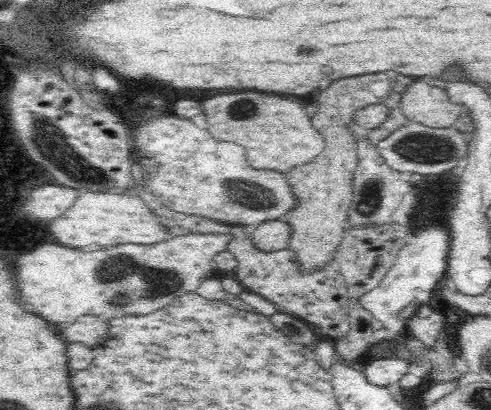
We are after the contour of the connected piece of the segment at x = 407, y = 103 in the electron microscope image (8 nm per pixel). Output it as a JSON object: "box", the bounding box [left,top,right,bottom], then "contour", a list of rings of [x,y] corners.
{"box":[399,80,466,128],"contour":[[[413,80],[405,87],[399,110],[407,122],[444,128],[452,125],[466,110],[463,104],[451,100],[446,89],[430,86],[423,80]]]}

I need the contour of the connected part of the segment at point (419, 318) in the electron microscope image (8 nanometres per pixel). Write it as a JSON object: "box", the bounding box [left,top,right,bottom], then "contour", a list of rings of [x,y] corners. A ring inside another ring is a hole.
{"box":[405,306,444,343],"contour":[[[422,306],[405,318],[405,328],[424,343],[431,343],[442,330],[444,314],[444,308],[434,310],[434,308]]]}

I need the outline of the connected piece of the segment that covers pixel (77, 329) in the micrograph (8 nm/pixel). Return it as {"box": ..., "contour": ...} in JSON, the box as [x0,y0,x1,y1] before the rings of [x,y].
{"box":[60,316,107,348],"contour":[[[80,316],[76,322],[60,330],[60,338],[68,344],[79,342],[84,348],[94,348],[96,344],[103,344],[107,339],[106,324],[92,316]]]}

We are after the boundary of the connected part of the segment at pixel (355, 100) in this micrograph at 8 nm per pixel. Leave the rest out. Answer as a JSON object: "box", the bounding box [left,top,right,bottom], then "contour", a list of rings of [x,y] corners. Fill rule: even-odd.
{"box":[284,74,390,269],"contour":[[[368,74],[336,80],[312,100],[316,106],[320,106],[316,108],[316,114],[312,114],[312,124],[322,134],[328,134],[328,140],[324,140],[324,152],[320,152],[312,162],[300,164],[286,174],[292,181],[300,204],[296,206],[296,212],[289,212],[284,220],[292,225],[289,244],[298,253],[304,269],[318,267],[322,262],[338,258],[334,251],[343,238],[348,209],[353,201],[354,150],[357,153],[356,158],[359,158],[359,146],[356,146],[356,141],[359,140],[352,135],[354,116],[366,106],[385,102],[390,90],[388,74]]]}

